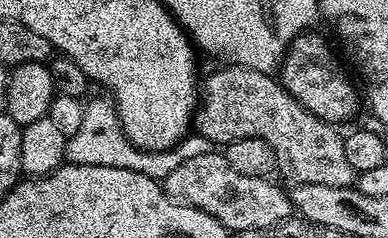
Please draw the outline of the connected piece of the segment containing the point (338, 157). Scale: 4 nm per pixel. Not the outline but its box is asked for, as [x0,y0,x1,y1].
[193,64,353,187]

